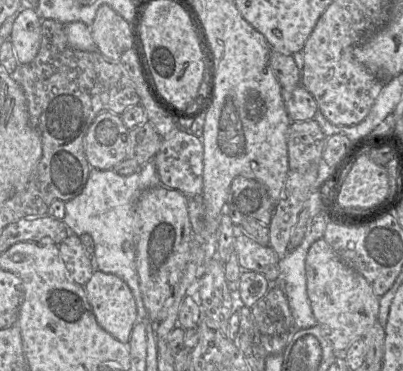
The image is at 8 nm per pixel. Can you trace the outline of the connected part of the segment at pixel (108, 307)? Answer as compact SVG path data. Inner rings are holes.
M95 270L83 285L97 323L127 344L137 321L137 308L128 285L117 275Z

